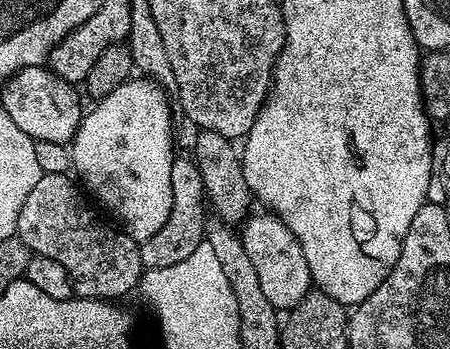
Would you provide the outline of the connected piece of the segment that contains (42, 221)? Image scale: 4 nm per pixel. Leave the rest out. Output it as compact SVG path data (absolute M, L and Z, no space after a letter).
M42 173L31 195L27 195L27 203L23 203L23 211L19 211L16 236L20 237L21 242L29 248L30 254L55 259L55 263L59 263L63 271L67 271L76 296L121 299L117 297L125 297L132 289L134 292L140 286L143 272L140 244L122 232L120 228L114 227L109 221L110 226L107 222L100 221L89 210L89 205L81 198L80 192L82 193L82 190L78 182L70 174Z

